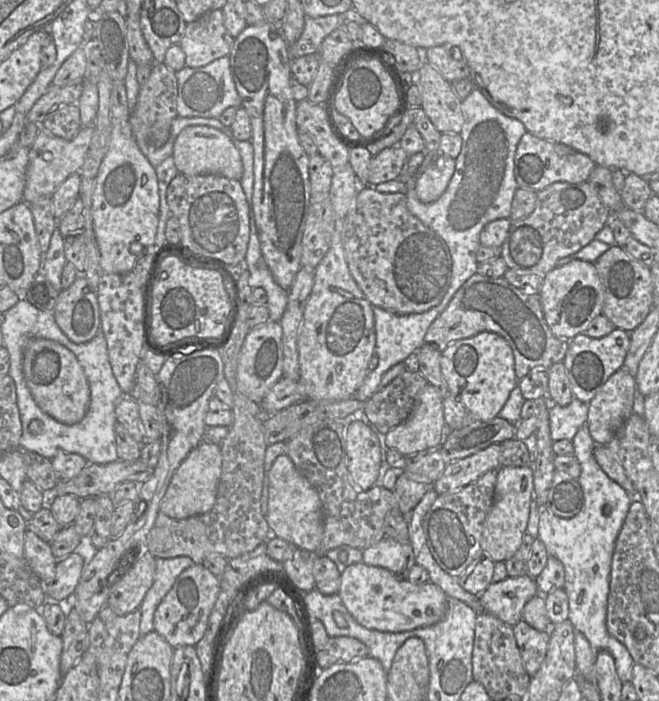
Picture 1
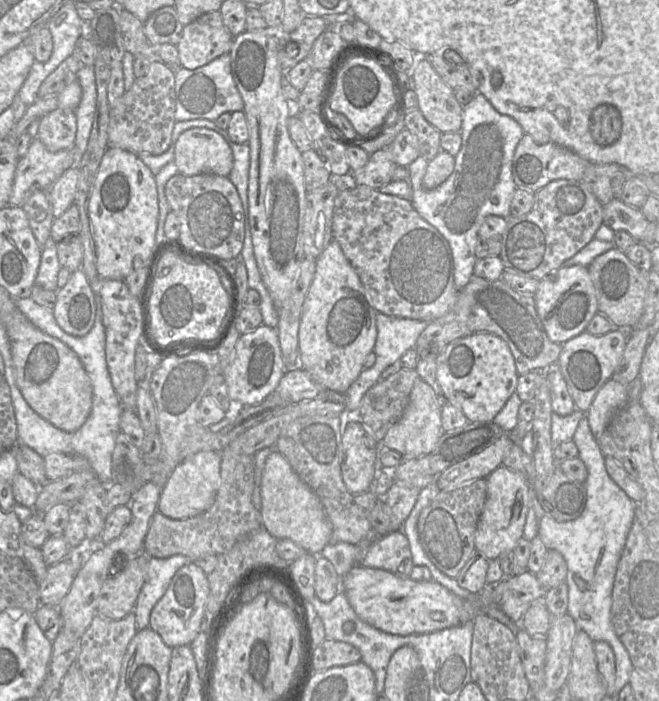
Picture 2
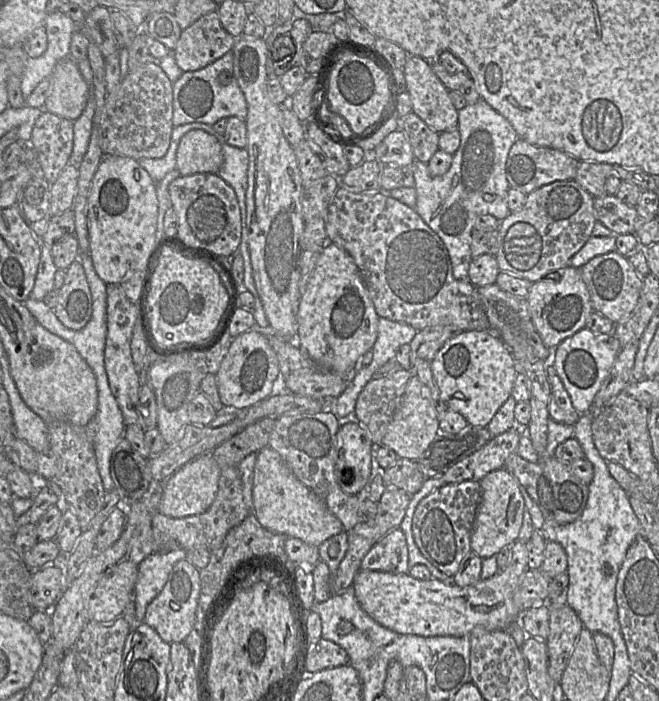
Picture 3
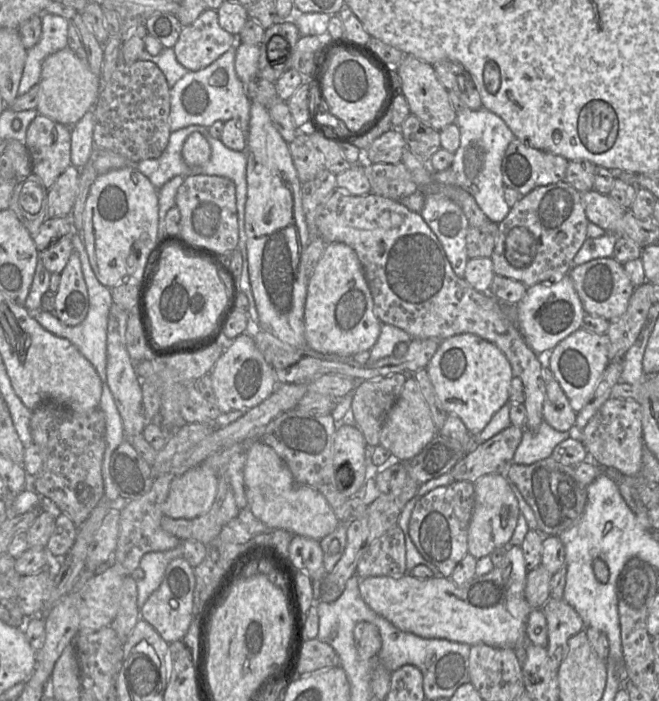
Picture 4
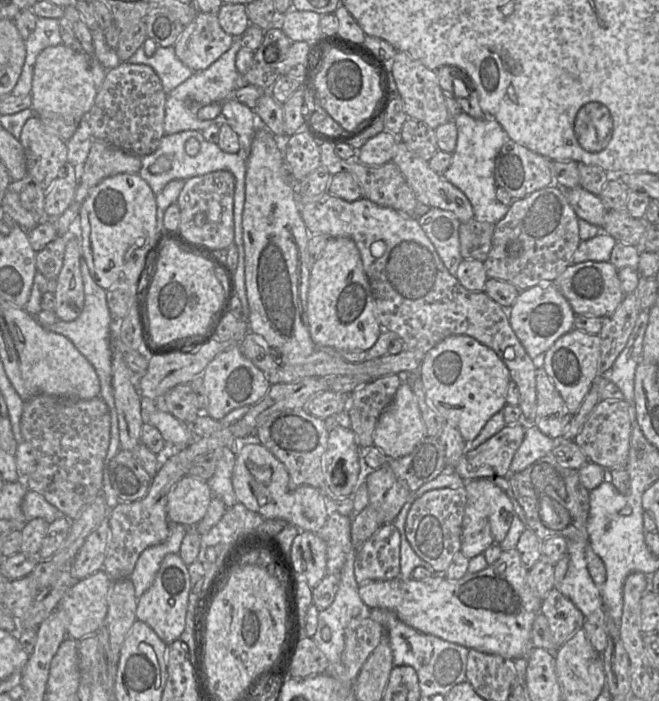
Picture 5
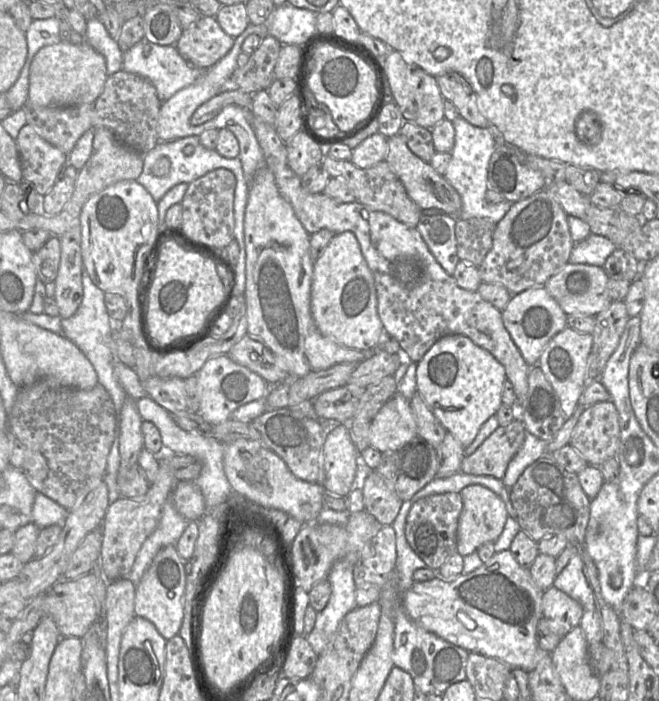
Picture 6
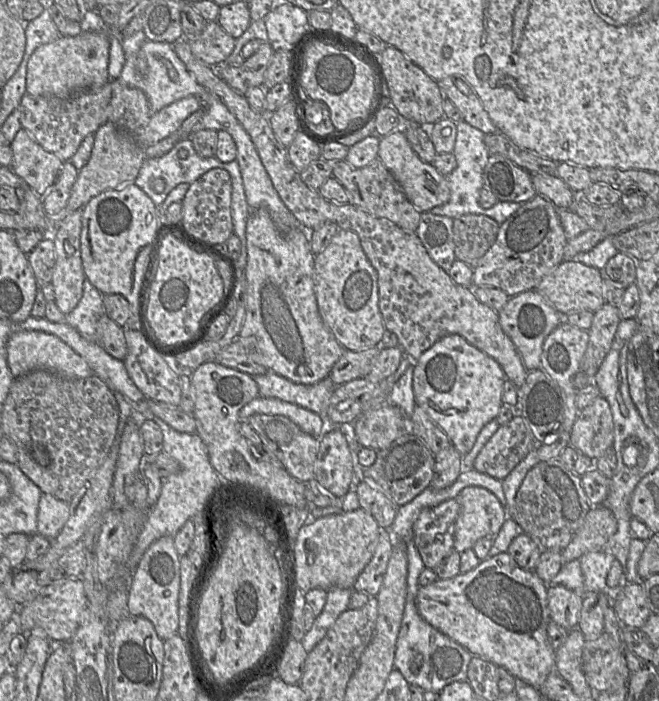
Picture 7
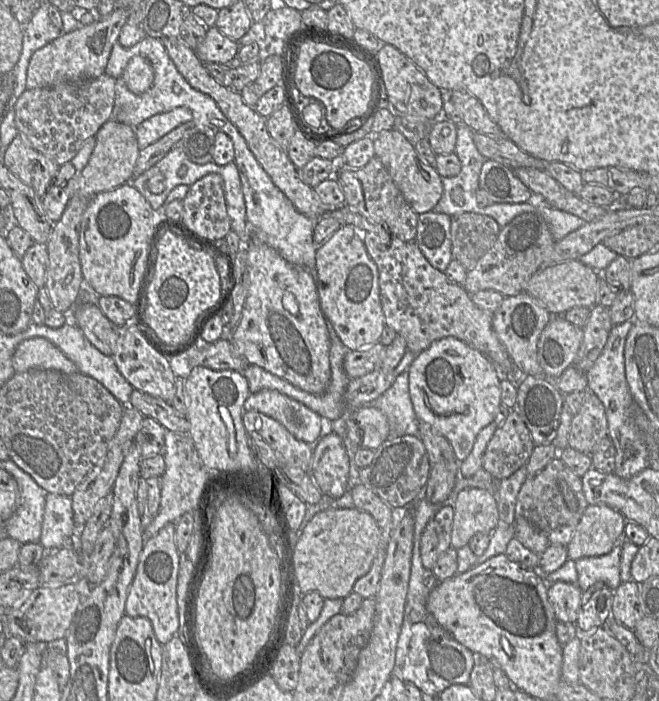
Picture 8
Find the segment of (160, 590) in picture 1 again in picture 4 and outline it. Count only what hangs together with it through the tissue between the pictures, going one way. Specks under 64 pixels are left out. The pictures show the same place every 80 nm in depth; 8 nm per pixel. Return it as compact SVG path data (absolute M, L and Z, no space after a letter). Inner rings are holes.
M182 542L171 550L149 552L142 557L139 569L144 572L144 578L135 580L138 591L137 606L139 610L151 594L160 587L168 564L179 557L183 557Z

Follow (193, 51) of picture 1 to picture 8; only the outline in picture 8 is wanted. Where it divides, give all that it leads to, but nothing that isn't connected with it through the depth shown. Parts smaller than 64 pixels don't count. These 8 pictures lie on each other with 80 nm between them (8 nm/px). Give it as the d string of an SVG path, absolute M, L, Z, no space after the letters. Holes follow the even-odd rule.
M216 26L207 27L204 41L195 49L203 63L226 64L237 56L238 42L222 34Z

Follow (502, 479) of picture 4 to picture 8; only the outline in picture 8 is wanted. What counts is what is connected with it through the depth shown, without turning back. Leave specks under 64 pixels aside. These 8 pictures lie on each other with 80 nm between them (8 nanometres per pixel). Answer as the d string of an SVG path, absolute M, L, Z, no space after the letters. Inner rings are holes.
M470 488L455 497L451 547L468 546L471 538L483 533L491 535L499 524L495 495L485 489Z

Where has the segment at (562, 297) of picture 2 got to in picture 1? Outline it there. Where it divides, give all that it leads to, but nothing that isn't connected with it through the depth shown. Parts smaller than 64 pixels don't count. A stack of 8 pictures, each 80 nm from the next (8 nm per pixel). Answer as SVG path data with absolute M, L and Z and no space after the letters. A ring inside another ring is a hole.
M573 260L548 272L538 291L545 320L551 332L560 339L571 340L585 333L590 323L602 314L605 290L595 264Z

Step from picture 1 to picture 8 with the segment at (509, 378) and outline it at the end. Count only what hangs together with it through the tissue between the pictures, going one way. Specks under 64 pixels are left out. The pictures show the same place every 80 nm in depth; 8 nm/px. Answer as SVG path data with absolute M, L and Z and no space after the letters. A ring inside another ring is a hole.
M454 337L433 342L428 349L415 357L407 371L410 398L417 416L417 423L428 424L444 436L451 444L457 460L463 462L471 453L478 434L495 420L502 404L502 374L482 353Z

